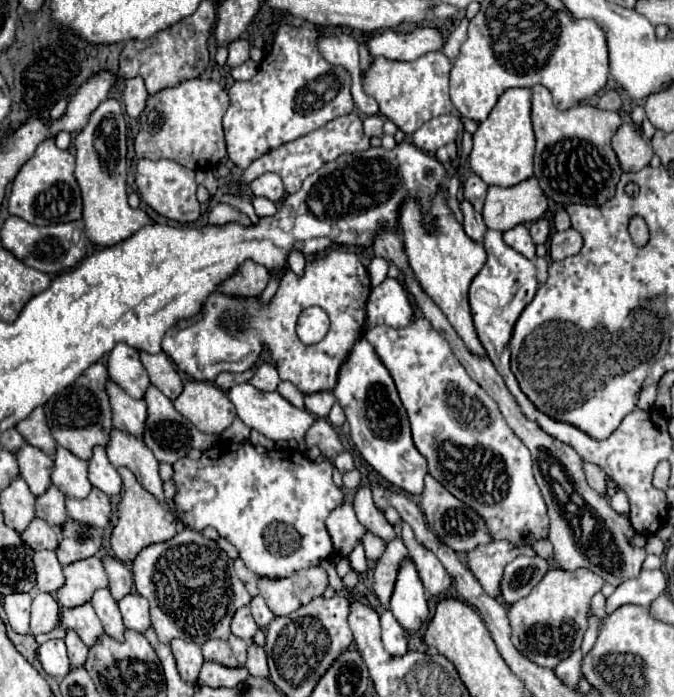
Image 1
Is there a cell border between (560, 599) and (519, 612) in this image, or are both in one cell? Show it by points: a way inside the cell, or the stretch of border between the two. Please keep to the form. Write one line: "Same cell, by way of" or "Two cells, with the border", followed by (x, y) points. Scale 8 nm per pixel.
Same cell, by way of (541, 608)

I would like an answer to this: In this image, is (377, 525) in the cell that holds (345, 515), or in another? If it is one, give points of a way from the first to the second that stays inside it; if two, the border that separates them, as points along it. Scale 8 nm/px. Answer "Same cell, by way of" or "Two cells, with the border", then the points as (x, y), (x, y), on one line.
Two cells, with the border (352, 500), (359, 522), (363, 524), (363, 526), (368, 531)

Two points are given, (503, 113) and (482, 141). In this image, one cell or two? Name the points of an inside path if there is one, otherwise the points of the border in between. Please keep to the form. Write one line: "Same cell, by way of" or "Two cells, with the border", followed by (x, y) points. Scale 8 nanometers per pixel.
Same cell, by way of (480, 133)

